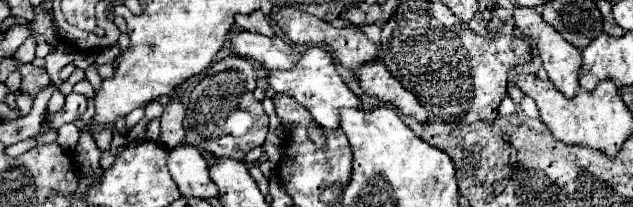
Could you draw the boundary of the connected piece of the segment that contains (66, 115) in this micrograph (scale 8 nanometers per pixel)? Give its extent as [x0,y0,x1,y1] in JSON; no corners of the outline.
[46,92,86,127]

